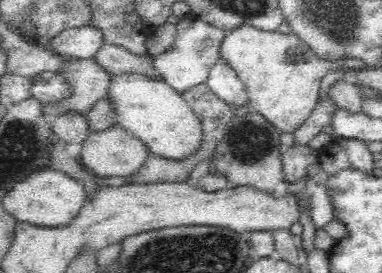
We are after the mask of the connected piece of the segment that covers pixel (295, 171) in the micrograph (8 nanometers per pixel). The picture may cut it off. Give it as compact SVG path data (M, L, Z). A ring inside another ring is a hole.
M308 144L291 147L281 154L283 180L286 183L296 183L307 176L306 167L316 163L319 159L319 150L312 149Z

